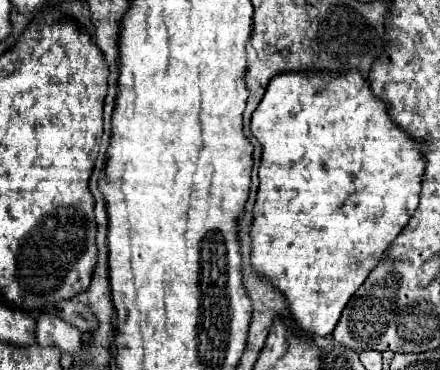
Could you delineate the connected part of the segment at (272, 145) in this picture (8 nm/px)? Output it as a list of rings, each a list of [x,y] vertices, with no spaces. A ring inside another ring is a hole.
[[[350,71],[348,75],[296,75],[296,73],[284,73],[272,79],[268,85],[268,91],[264,99],[260,101],[258,109],[252,113],[252,135],[262,145],[262,159],[260,159],[260,187],[254,203],[254,219],[250,227],[250,263],[258,277],[258,281],[272,283],[288,301],[288,309],[292,313],[294,323],[300,327],[304,335],[310,337],[328,337],[332,335],[342,309],[346,307],[348,299],[356,293],[356,289],[366,281],[370,271],[378,265],[382,259],[382,253],[390,247],[390,243],[396,239],[396,235],[404,229],[408,219],[412,217],[414,209],[418,207],[418,195],[420,195],[420,177],[424,171],[424,159],[420,155],[420,147],[412,143],[386,115],[386,105],[376,99],[370,91],[368,81],[358,73]]]

